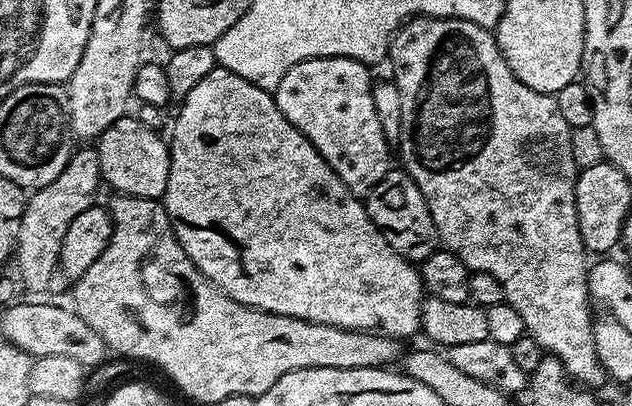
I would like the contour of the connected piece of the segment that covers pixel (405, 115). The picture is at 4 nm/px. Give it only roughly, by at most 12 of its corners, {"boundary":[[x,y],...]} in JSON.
{"boundary":[[495,34],[390,40],[440,242],[577,383],[606,382],[573,128]]}

